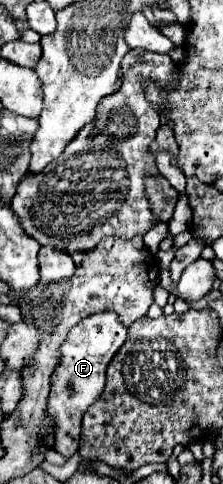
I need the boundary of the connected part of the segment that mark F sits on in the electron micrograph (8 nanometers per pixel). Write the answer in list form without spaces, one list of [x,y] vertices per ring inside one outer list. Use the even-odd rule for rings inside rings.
[[[101,312],[97,316],[89,316],[81,320],[81,324],[73,326],[65,344],[61,346],[61,364],[53,374],[53,388],[49,396],[49,414],[55,420],[55,450],[65,458],[71,458],[79,446],[81,420],[85,410],[101,396],[105,388],[105,370],[117,350],[123,346],[127,338],[127,328],[113,316],[111,312]]]

